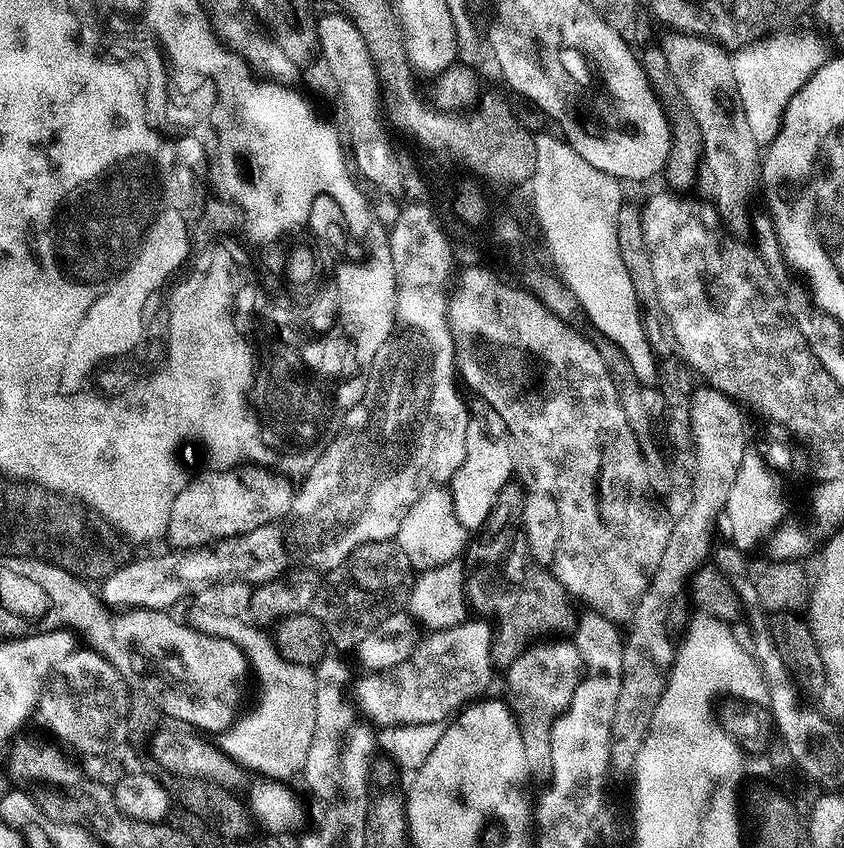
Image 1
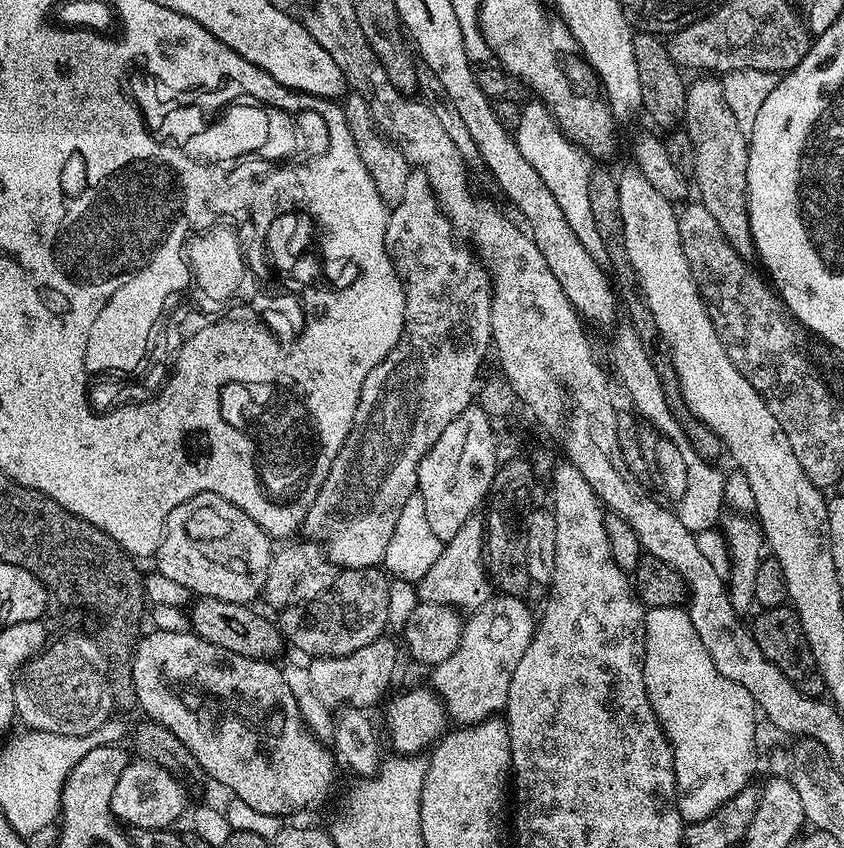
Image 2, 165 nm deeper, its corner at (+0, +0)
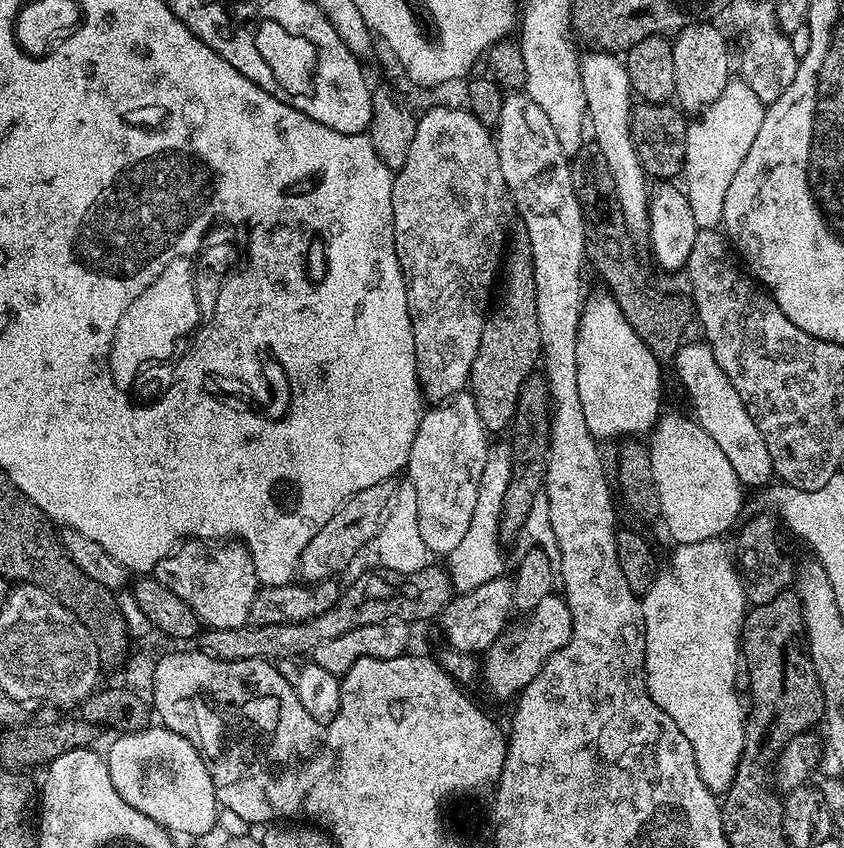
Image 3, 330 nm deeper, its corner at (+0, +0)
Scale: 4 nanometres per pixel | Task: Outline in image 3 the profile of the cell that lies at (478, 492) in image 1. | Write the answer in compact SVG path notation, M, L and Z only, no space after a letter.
M465 390L449 396L447 400L429 407L420 419L418 434L414 434L414 446L410 446L410 458L406 465L406 478L418 494L418 530L433 557L447 558L454 546L462 543L470 517L474 514L474 501L478 499L478 481L482 479L482 466L486 466L486 454L490 433L482 418L478 418L476 403L471 391Z

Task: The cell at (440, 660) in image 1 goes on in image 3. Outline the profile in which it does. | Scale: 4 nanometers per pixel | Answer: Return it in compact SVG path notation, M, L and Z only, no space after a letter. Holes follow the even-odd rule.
M553 594L538 602L536 611L525 615L521 624L513 623L506 635L489 646L482 656L482 680L484 688L496 700L508 700L519 697L520 692L546 666L546 662L566 642L570 642L572 619L570 606L563 595ZM516 624L516 625L515 625ZM512 696L512 697L511 697Z

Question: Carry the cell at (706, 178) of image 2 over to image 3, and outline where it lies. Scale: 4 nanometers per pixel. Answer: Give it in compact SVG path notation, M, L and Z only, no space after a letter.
M712 22L691 24L675 33L672 40L674 54L675 99L685 113L696 114L713 104L726 90L730 73L728 73L728 40L716 29Z

